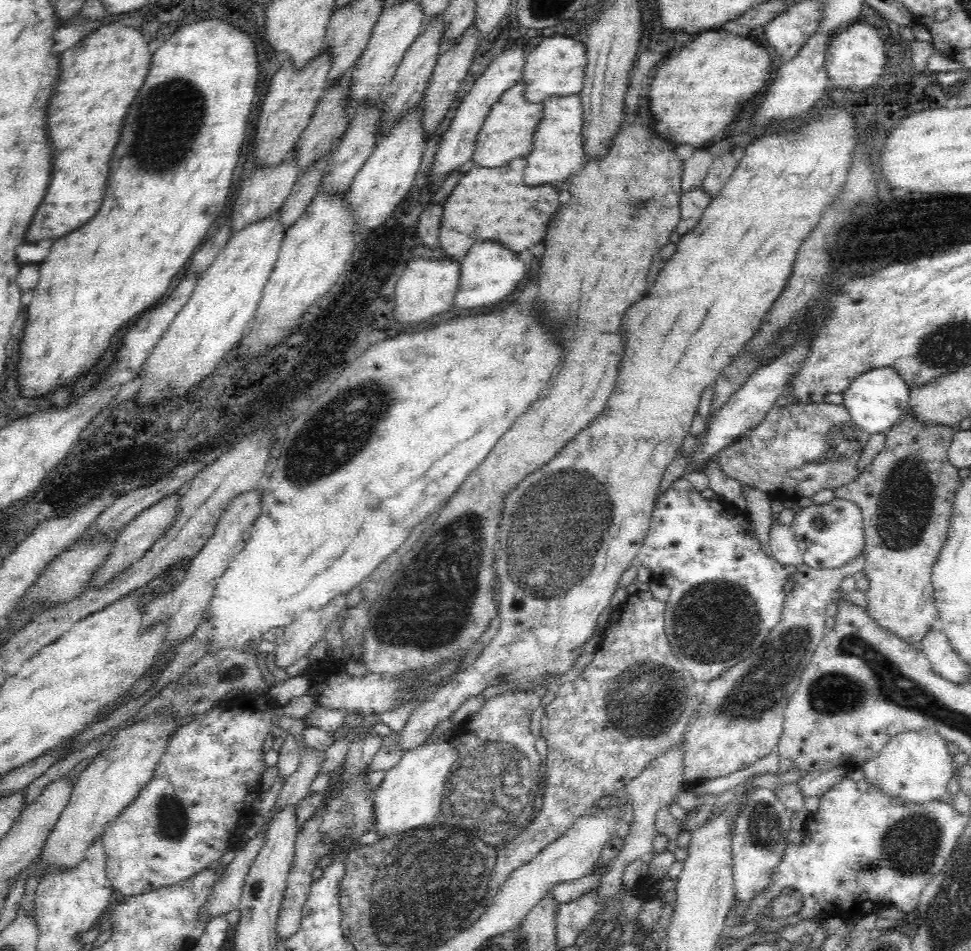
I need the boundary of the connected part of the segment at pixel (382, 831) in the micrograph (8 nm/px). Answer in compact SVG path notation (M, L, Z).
M454 732L442 734L430 746L420 744L405 752L400 762L386 771L383 781L373 798L375 813L374 830L382 837L408 832L436 822L450 770L459 757L460 738Z

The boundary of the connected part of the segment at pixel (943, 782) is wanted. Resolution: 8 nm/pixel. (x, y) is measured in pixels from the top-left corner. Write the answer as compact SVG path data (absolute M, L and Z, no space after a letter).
M922 729L908 733L900 733L893 736L886 746L879 750L877 755L871 760L864 762L861 767L864 771L864 778L868 784L879 787L884 794L897 796L904 802L920 804L924 802L934 802L937 799L944 799L947 792L946 785L950 782L955 766L953 762L954 748L940 734L930 729Z

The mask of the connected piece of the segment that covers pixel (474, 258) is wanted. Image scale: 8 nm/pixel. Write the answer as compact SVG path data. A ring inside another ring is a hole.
M480 242L472 246L460 263L460 278L452 306L478 308L503 304L506 298L514 298L528 269L529 266L518 258L518 254L500 246L500 242Z

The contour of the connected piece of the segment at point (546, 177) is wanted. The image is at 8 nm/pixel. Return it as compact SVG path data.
M580 94L563 97L546 97L542 102L542 115L536 132L532 134L533 150L528 156L528 168L524 174L524 184L540 186L554 180L562 180L578 172L584 165L582 128L584 124L583 106Z

